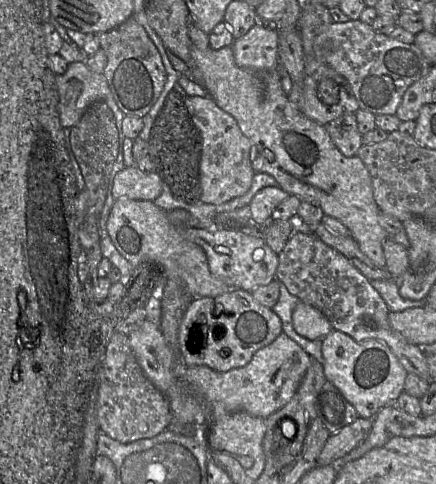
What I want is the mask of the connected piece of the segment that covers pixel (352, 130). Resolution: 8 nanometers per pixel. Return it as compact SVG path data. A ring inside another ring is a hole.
M344 113L324 126L342 154L347 157L357 154L362 145L362 134L358 130L355 113Z

